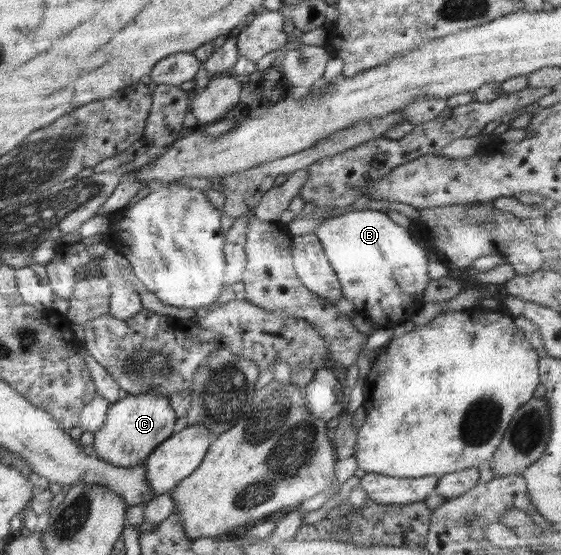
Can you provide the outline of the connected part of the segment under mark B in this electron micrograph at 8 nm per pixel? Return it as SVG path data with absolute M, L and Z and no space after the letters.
M366 208L328 218L313 231L323 244L324 253L336 272L343 298L351 301L356 314L365 316L382 328L401 330L409 326L412 316L424 305L424 292L431 280L428 276L426 247L414 233L412 239L408 229L410 228L396 225L386 211Z

